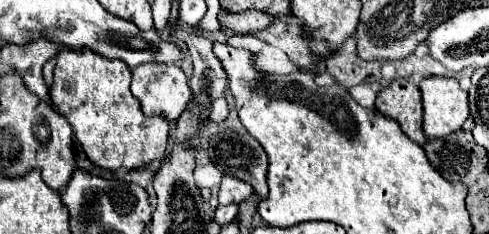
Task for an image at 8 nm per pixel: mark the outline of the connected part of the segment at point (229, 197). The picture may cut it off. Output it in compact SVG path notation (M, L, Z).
M224 175L222 177L222 183L220 183L220 205L230 205L230 203L240 203L244 201L246 197L252 195L252 187L246 183L246 181L240 181L236 177L228 177Z

